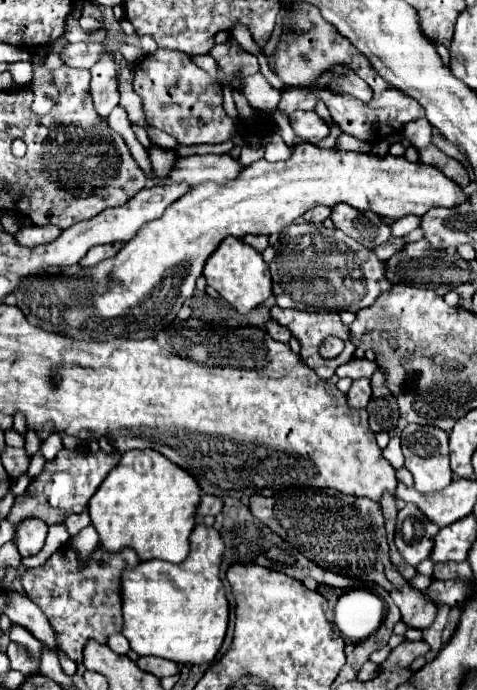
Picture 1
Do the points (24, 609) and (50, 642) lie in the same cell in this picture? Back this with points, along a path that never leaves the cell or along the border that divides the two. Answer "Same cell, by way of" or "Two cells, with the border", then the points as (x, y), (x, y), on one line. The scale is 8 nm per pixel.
Same cell, by way of (38, 618)

